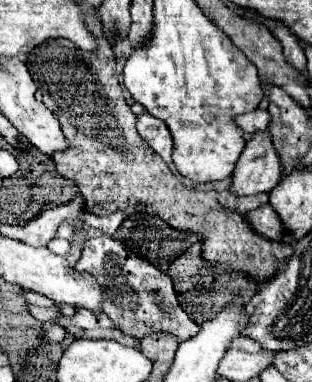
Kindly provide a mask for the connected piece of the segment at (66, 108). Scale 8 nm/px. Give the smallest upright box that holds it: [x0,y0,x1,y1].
[26,16,292,282]

